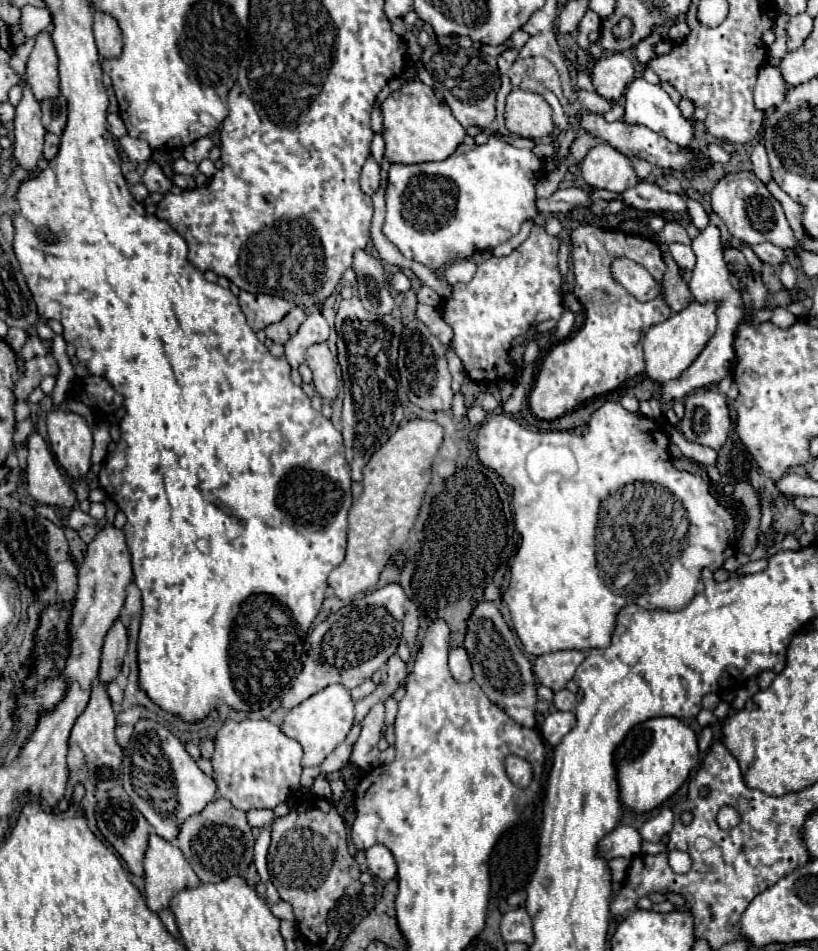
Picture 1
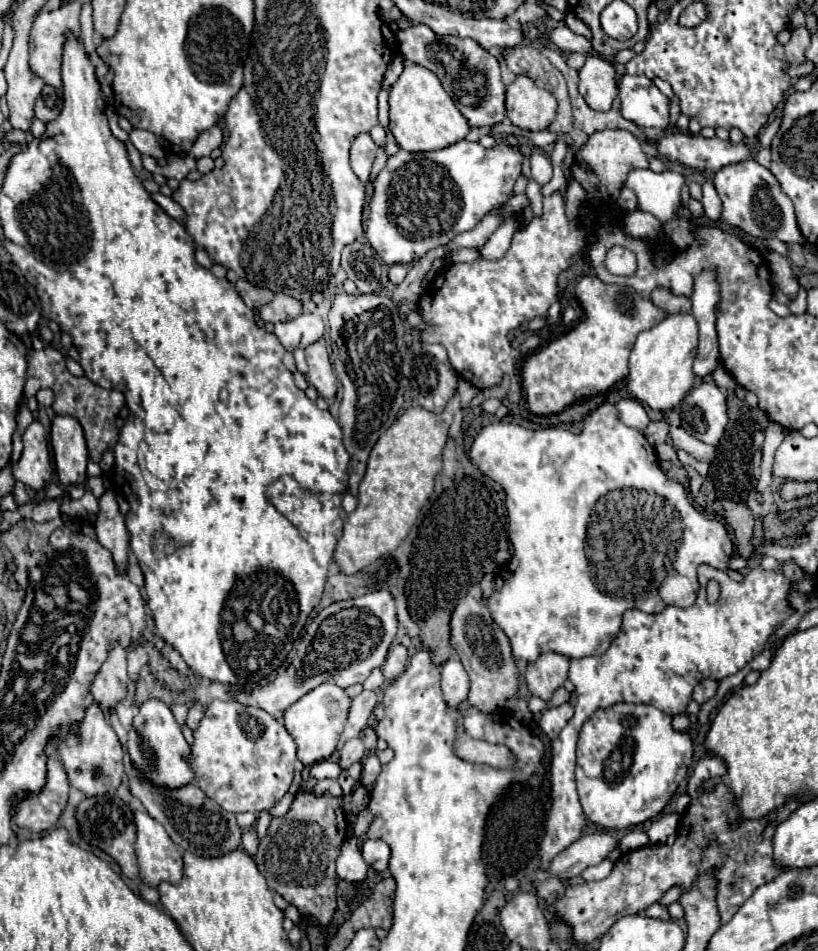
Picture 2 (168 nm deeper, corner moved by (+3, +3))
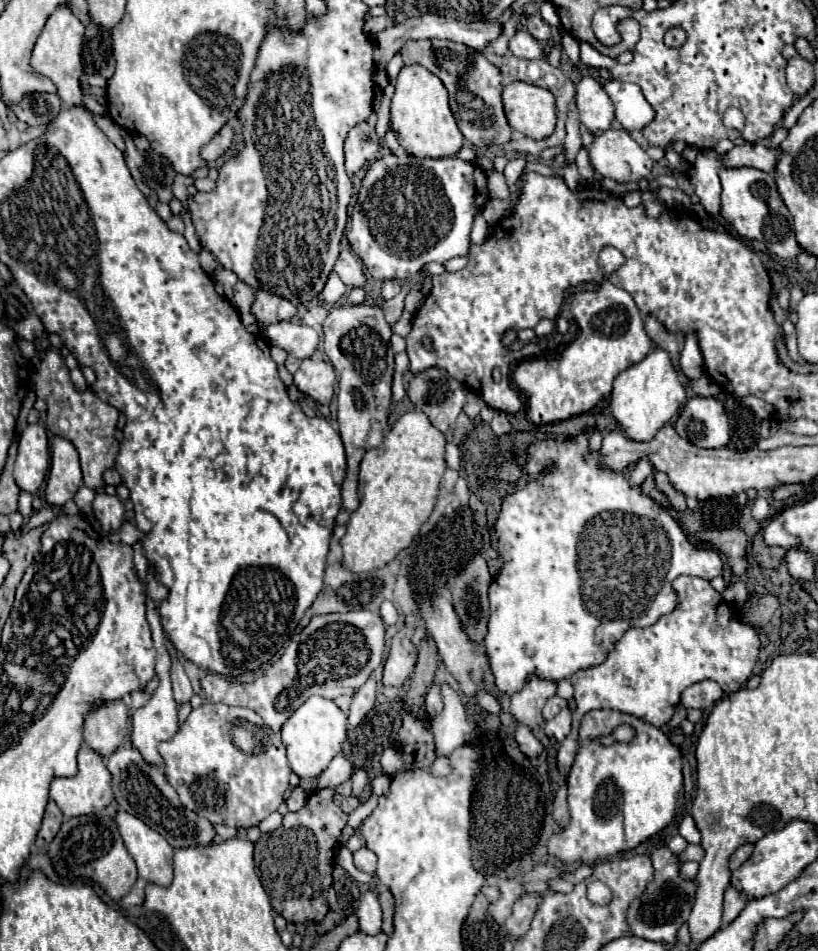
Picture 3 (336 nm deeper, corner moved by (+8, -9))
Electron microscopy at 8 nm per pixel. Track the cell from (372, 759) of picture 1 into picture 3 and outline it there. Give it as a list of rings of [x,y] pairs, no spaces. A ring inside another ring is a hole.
[[[336,755],[332,763],[326,767],[326,771],[322,771],[322,775],[318,777],[318,789],[336,787],[344,783],[352,775],[352,769],[354,769],[352,763],[344,755]]]

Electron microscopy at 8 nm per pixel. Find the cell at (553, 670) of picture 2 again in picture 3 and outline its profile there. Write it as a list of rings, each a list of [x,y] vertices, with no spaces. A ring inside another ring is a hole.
[[[532,679],[526,683],[522,691],[512,695],[512,715],[516,717],[518,723],[536,729],[544,725],[542,717],[542,707],[548,697],[556,693],[556,683],[546,681],[546,679]]]

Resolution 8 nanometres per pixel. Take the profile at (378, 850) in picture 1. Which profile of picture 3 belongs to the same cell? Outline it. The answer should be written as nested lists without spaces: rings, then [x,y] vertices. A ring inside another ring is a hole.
[[[360,847],[360,849],[354,853],[354,865],[356,865],[356,869],[360,869],[360,871],[374,873],[374,871],[376,871],[376,855],[374,855],[370,849]]]

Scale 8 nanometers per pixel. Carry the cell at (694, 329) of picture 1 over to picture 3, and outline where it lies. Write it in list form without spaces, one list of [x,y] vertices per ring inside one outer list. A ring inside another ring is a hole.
[[[652,349],[640,363],[628,367],[614,379],[610,411],[628,439],[650,441],[662,429],[662,425],[666,425],[674,415],[680,413],[684,401],[684,381],[674,371],[668,353],[664,353],[664,349]]]

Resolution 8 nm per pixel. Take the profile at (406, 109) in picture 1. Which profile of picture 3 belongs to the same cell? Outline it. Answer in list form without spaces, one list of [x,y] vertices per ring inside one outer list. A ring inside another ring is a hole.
[[[404,65],[396,79],[396,93],[392,97],[390,123],[398,135],[400,145],[414,157],[452,157],[462,147],[464,135],[448,105],[448,91],[444,83],[422,65]]]

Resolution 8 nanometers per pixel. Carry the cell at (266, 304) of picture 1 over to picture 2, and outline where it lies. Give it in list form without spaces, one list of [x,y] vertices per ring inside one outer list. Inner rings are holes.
[[[241,279],[235,283],[235,289],[243,297],[245,305],[251,307],[251,309],[259,309],[259,307],[263,307],[263,305],[273,301],[273,293],[269,289],[261,289],[261,287],[249,285],[247,281],[241,281]]]

